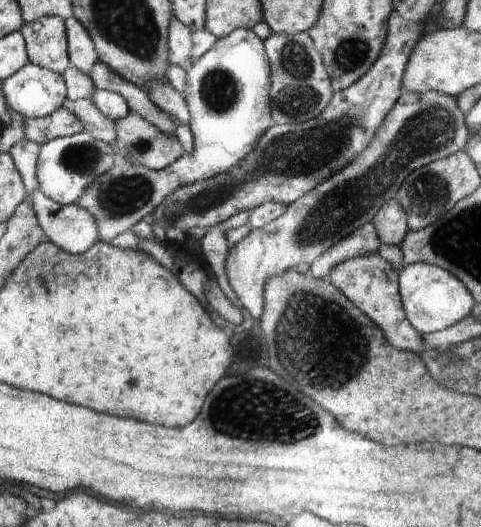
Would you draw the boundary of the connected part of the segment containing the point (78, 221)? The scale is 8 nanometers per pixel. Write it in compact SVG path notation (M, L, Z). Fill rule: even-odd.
M41 188L32 194L32 204L49 241L66 252L84 254L101 238L97 218L86 208L58 204Z

